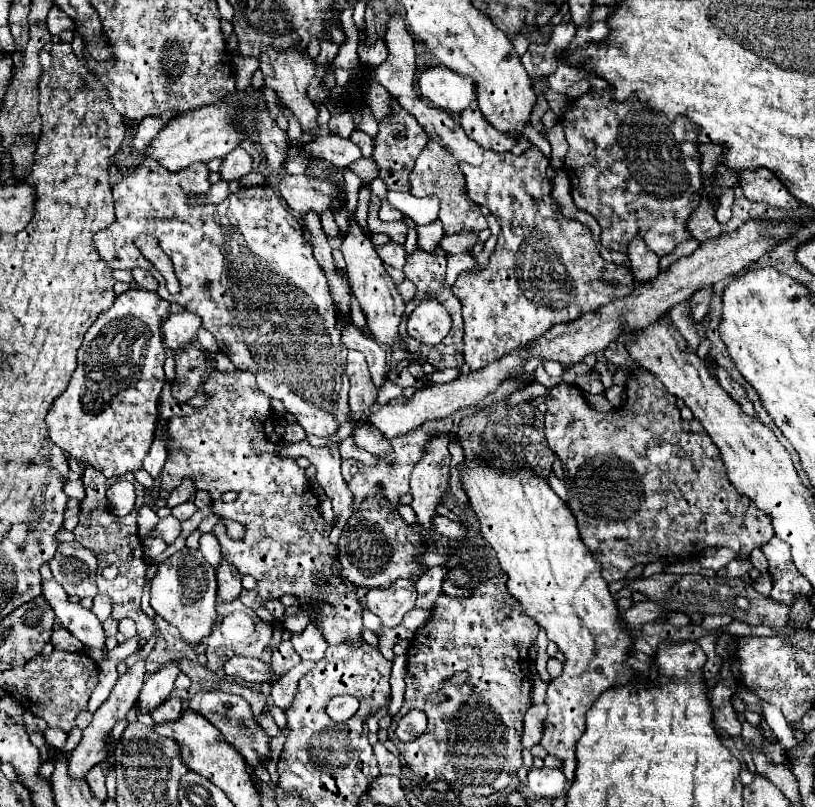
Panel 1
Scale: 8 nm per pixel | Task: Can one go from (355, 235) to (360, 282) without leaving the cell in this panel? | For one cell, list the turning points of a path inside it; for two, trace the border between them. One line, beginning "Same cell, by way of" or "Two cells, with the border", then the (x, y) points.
Same cell, by way of (357, 259)

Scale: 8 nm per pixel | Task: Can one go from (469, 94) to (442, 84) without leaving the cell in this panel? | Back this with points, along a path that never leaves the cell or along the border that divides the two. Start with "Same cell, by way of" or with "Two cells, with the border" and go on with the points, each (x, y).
Same cell, by way of (455, 91)

